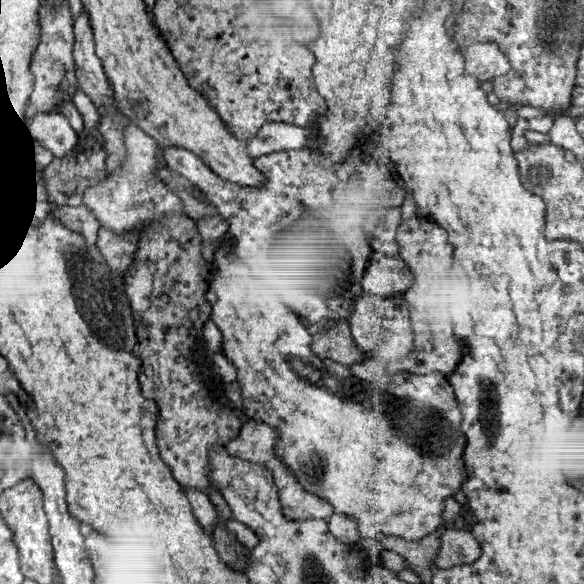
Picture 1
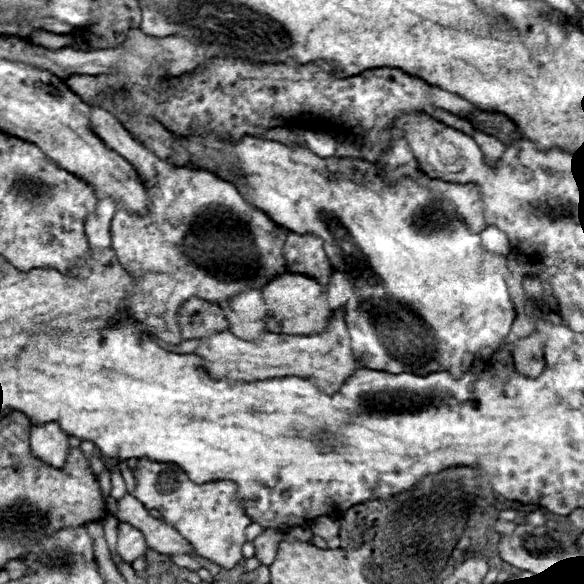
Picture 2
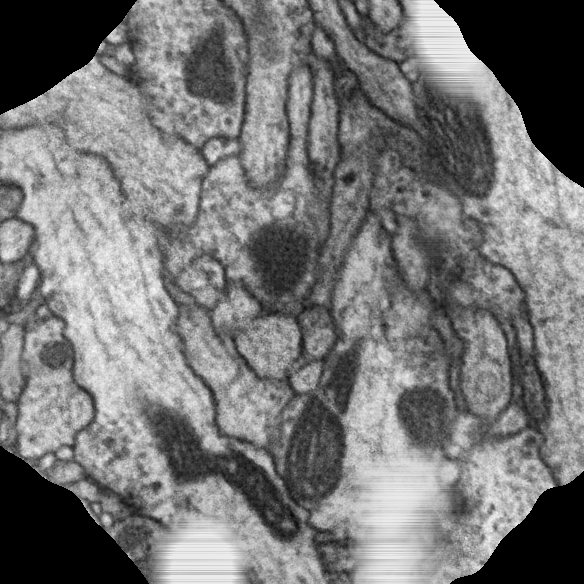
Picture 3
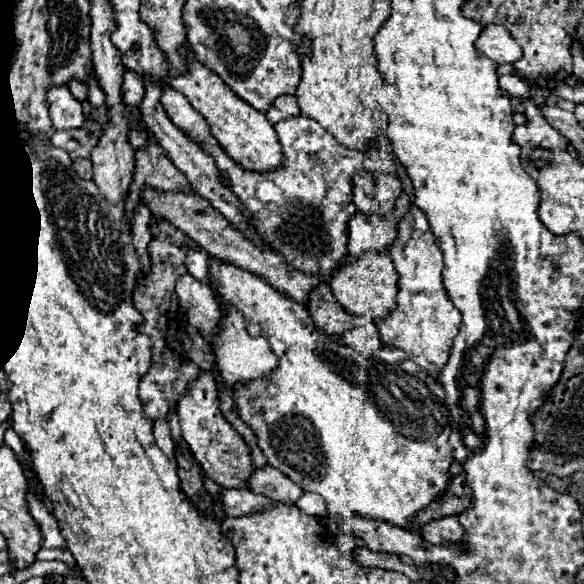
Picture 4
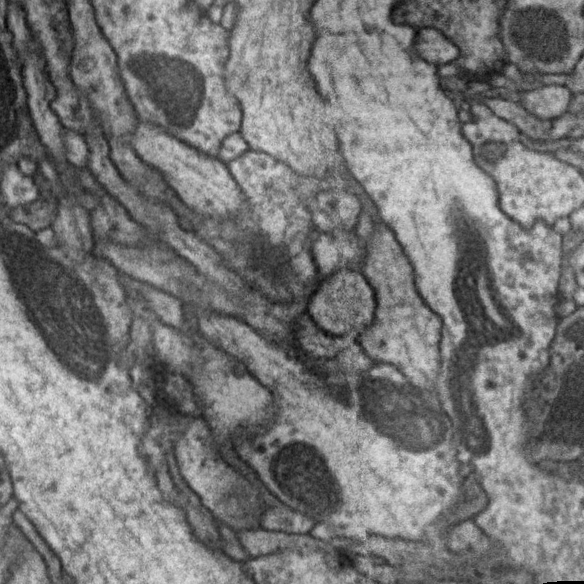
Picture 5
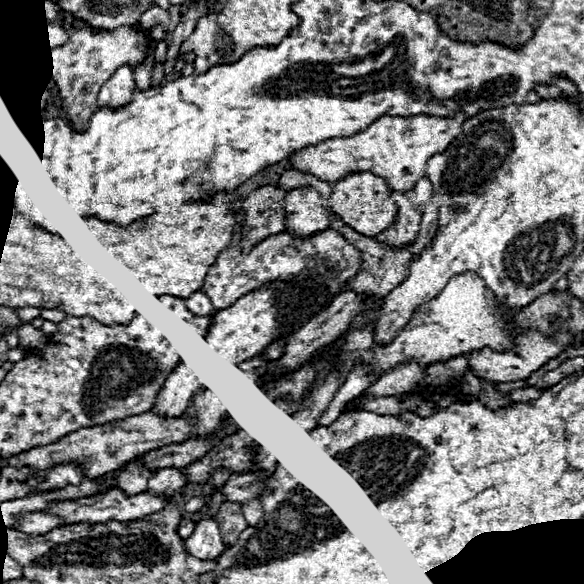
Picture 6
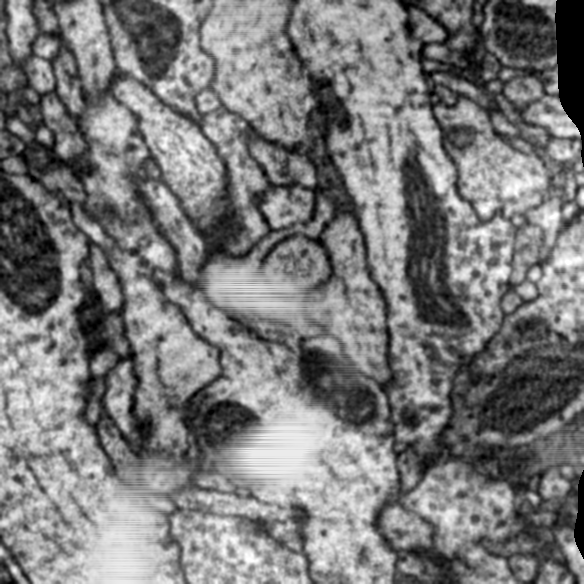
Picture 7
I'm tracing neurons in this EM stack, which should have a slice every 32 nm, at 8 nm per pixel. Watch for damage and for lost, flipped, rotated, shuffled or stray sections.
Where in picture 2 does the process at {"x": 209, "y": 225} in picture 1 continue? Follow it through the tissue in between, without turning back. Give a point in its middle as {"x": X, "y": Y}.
{"x": 179, "y": 157}

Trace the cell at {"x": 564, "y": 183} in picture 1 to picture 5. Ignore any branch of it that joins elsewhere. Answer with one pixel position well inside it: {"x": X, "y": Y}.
{"x": 532, "y": 186}

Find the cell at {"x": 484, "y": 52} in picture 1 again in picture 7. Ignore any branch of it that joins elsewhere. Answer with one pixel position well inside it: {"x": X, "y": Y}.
{"x": 427, "y": 29}

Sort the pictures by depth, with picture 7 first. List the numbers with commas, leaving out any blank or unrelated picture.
7, 6, 5, 4, 3, 2, 1

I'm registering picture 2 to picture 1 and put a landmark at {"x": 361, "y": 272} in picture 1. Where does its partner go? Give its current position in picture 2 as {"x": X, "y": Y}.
{"x": 242, "y": 292}

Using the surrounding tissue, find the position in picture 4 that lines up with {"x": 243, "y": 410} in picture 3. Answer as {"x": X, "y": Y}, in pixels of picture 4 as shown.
{"x": 431, "y": 322}

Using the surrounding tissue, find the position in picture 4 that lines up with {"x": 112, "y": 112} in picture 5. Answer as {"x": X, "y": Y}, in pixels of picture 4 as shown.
{"x": 171, "y": 55}

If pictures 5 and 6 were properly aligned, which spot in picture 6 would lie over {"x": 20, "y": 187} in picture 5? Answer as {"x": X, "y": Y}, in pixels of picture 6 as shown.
{"x": 201, "y": 537}

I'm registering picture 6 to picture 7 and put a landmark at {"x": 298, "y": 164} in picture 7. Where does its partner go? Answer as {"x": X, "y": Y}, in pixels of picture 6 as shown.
{"x": 256, "y": 209}

